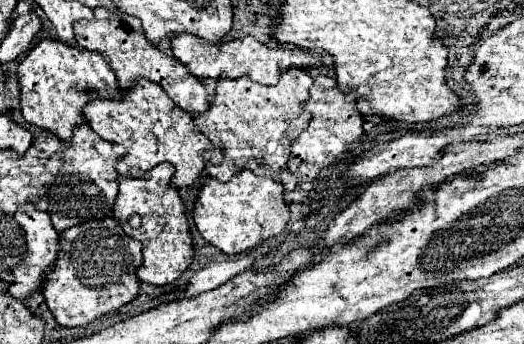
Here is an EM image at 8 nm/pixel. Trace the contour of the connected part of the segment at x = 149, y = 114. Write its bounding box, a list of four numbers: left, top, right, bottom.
[85,79,213,189]

